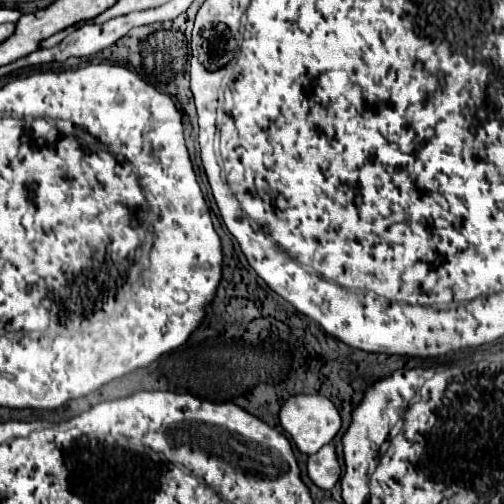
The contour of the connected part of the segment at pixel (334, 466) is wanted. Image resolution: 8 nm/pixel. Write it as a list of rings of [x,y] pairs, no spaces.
[[[328,443],[318,453],[308,457],[308,475],[320,489],[332,489],[340,479],[340,463],[336,445]]]

